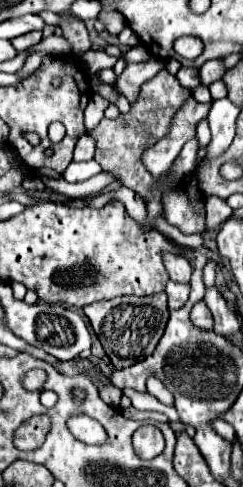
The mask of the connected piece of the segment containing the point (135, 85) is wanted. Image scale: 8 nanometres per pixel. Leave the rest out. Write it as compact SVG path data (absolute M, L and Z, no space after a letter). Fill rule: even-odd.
M151 56L147 62L127 64L123 74L117 78L117 88L121 94L127 96L129 102L133 102L139 94L141 84L151 80L159 70L163 70L163 60L157 56Z

